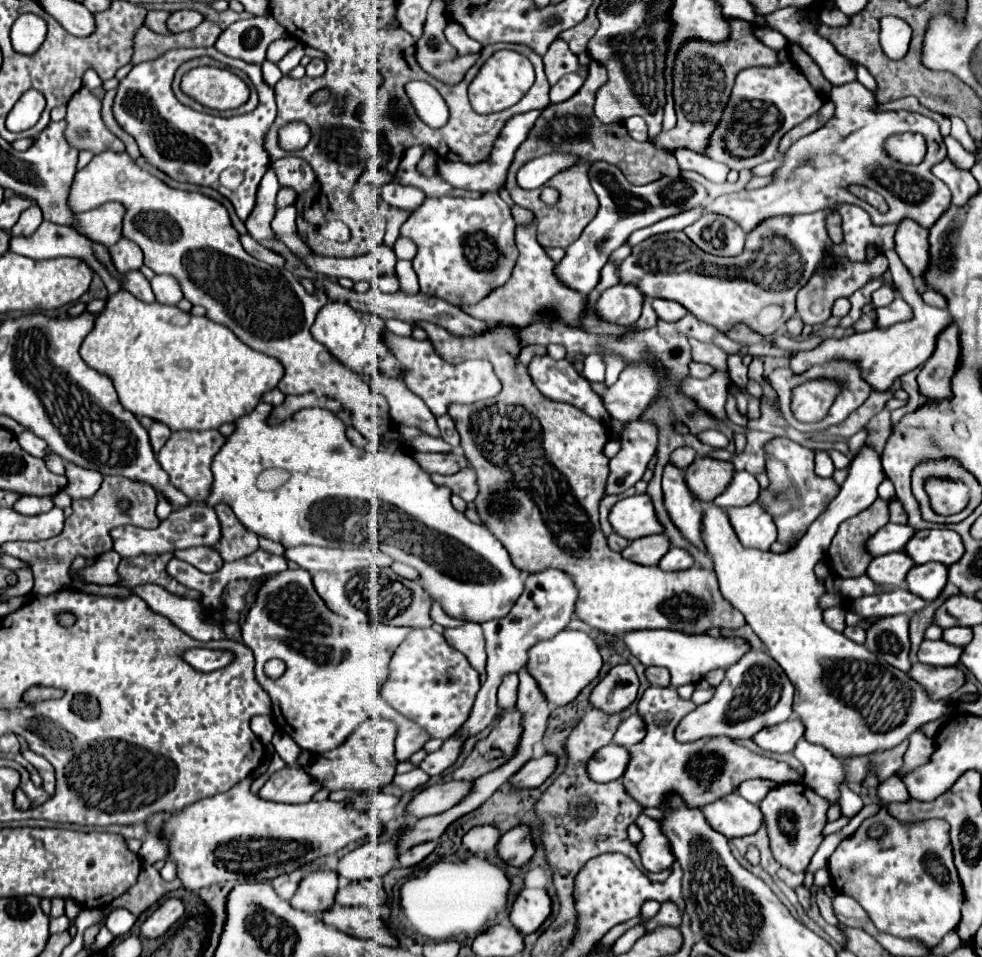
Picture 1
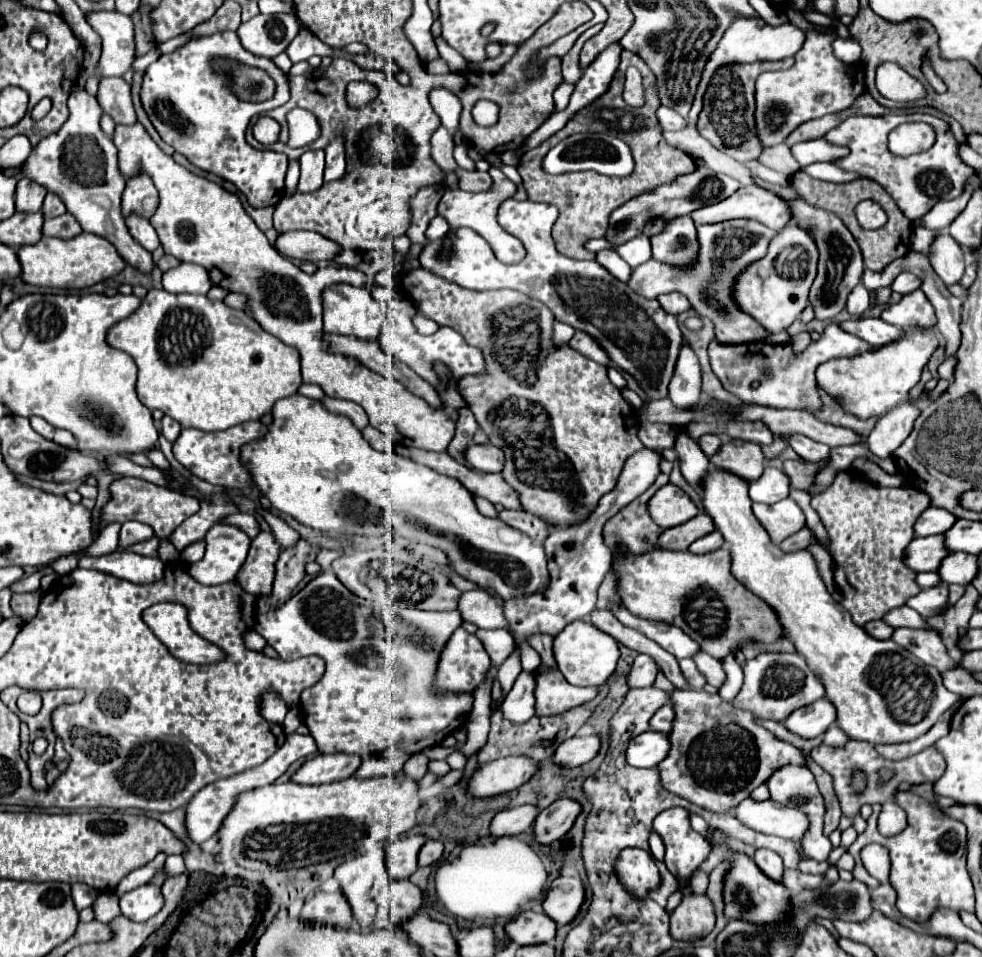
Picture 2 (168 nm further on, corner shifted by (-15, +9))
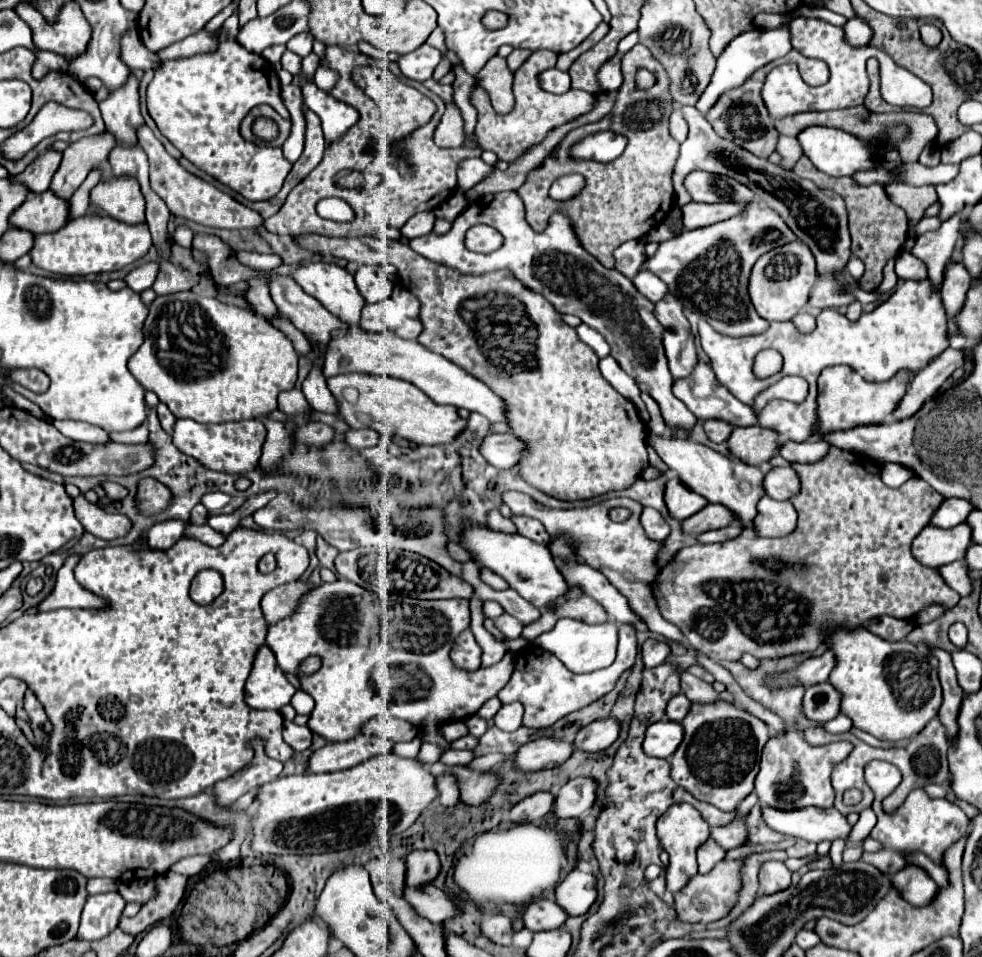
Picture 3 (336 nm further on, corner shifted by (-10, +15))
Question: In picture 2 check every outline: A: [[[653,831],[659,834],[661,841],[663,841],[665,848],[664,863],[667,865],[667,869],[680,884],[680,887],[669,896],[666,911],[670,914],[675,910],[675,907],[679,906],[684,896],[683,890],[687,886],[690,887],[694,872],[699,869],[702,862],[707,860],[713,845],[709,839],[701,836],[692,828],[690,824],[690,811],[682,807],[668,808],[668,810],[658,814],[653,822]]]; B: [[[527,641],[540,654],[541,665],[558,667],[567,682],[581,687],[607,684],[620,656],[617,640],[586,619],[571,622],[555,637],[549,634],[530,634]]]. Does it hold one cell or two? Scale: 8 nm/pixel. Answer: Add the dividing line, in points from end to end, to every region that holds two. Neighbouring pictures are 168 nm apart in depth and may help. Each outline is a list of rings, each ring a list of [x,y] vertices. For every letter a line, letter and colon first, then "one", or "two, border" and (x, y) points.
A: one
B: two, border (554, 637), (551, 640), (551, 650), (556, 666)

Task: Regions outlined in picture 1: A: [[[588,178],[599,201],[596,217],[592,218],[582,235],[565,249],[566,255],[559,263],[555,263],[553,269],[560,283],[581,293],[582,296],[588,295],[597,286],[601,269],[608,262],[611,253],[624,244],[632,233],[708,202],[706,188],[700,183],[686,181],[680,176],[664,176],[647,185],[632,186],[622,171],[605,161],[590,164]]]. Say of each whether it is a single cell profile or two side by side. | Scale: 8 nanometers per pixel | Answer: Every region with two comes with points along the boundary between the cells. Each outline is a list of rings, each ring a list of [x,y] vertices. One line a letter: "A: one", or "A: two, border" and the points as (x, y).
A: one

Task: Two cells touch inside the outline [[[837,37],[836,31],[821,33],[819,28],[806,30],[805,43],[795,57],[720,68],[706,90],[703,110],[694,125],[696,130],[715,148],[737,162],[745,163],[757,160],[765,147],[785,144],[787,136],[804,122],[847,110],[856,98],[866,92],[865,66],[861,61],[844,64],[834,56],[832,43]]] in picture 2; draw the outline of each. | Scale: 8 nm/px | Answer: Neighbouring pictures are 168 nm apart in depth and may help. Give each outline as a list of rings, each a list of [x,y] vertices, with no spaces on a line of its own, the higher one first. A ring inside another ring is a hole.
[[[806,30],[805,43],[795,54],[792,68],[767,71],[758,76],[755,119],[757,137],[762,146],[769,148],[785,144],[787,136],[804,122],[843,112],[866,92],[864,64],[861,61],[844,64],[834,56],[832,43],[837,37],[836,31]]]
[[[794,57],[778,61],[754,62],[752,64],[732,64],[720,68],[710,81],[703,99],[703,110],[699,114],[696,130],[710,144],[725,152],[737,162],[757,160],[765,148],[760,143],[756,131],[756,81],[760,74],[767,71],[780,71],[792,68]]]

